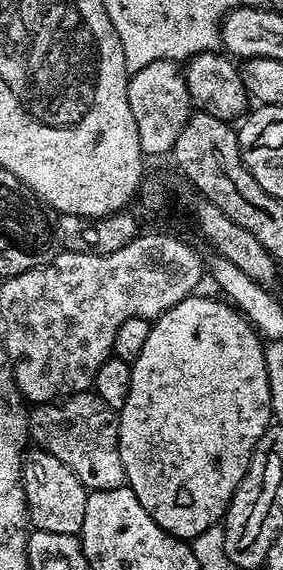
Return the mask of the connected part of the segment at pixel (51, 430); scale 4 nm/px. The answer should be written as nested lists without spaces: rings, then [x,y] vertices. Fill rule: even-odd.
[[[76,392],[56,402],[38,404],[28,413],[32,443],[59,458],[86,488],[115,490],[126,487],[123,458],[119,450],[119,416],[96,392]],[[34,411],[34,412],[33,412]]]

